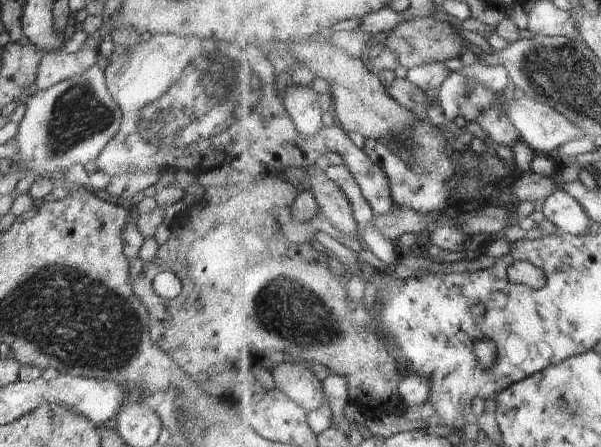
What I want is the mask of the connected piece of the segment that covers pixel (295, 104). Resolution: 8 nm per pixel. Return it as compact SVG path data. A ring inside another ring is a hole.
M292 87L286 95L285 105L298 133L302 137L316 137L324 127L324 113L320 94L313 87Z

